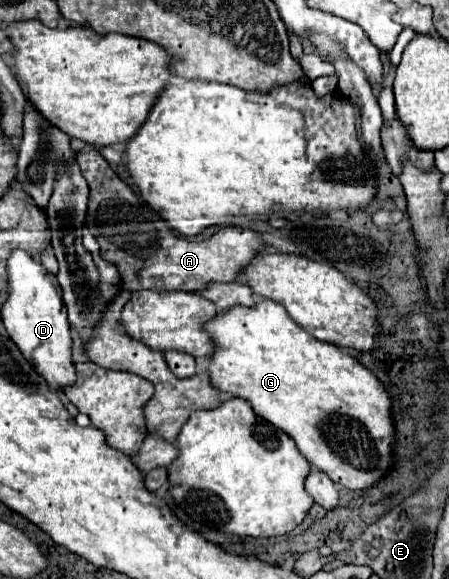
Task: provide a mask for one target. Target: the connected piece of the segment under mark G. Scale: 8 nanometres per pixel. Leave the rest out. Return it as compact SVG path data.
M258 299L252 307L234 305L204 323L204 331L214 343L208 375L218 391L246 399L258 417L290 435L306 461L324 471L334 483L362 491L382 479L392 463L394 427L390 421L390 397L382 383L352 355L338 345L308 335L272 299Z

